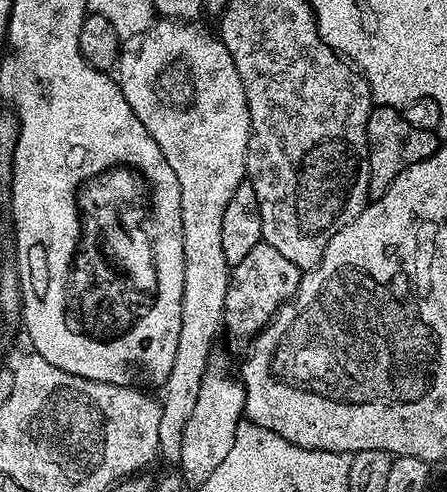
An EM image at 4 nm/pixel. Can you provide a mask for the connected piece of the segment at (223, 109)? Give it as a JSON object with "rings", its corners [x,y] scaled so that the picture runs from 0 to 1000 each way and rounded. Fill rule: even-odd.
{"rings":[[[369,37],[347,39],[333,61],[311,73],[293,73],[280,83],[271,100],[260,132],[260,161],[277,199],[286,199],[286,215],[295,215],[295,232],[322,248],[322,264],[358,297],[358,313],[376,321],[376,337],[385,337],[394,362],[403,370],[403,443],[407,445],[407,482],[412,484],[412,598],[403,622],[403,689],[394,695],[394,728],[385,734],[385,754],[376,768],[358,785],[358,819],[362,839],[358,841],[358,898],[353,900],[353,927],[371,933],[380,947],[398,943],[403,931],[403,907],[412,900],[412,866],[421,866],[421,850],[430,850],[430,833],[438,827],[438,809],[447,809],[447,785],[456,776],[461,744],[470,734],[470,717],[481,709],[479,681],[499,669],[501,652],[501,606],[510,598],[510,573],[515,571],[515,547],[519,539],[501,524],[501,506],[492,486],[492,459],[501,453],[501,419],[528,386],[550,366],[550,315],[555,313],[555,272],[559,270],[559,234],[550,213],[546,191],[546,167],[537,167],[537,150],[528,150],[528,126],[519,126],[519,110],[497,91],[494,79],[477,63],[459,65],[434,45],[409,45],[405,41],[374,41]]]}

